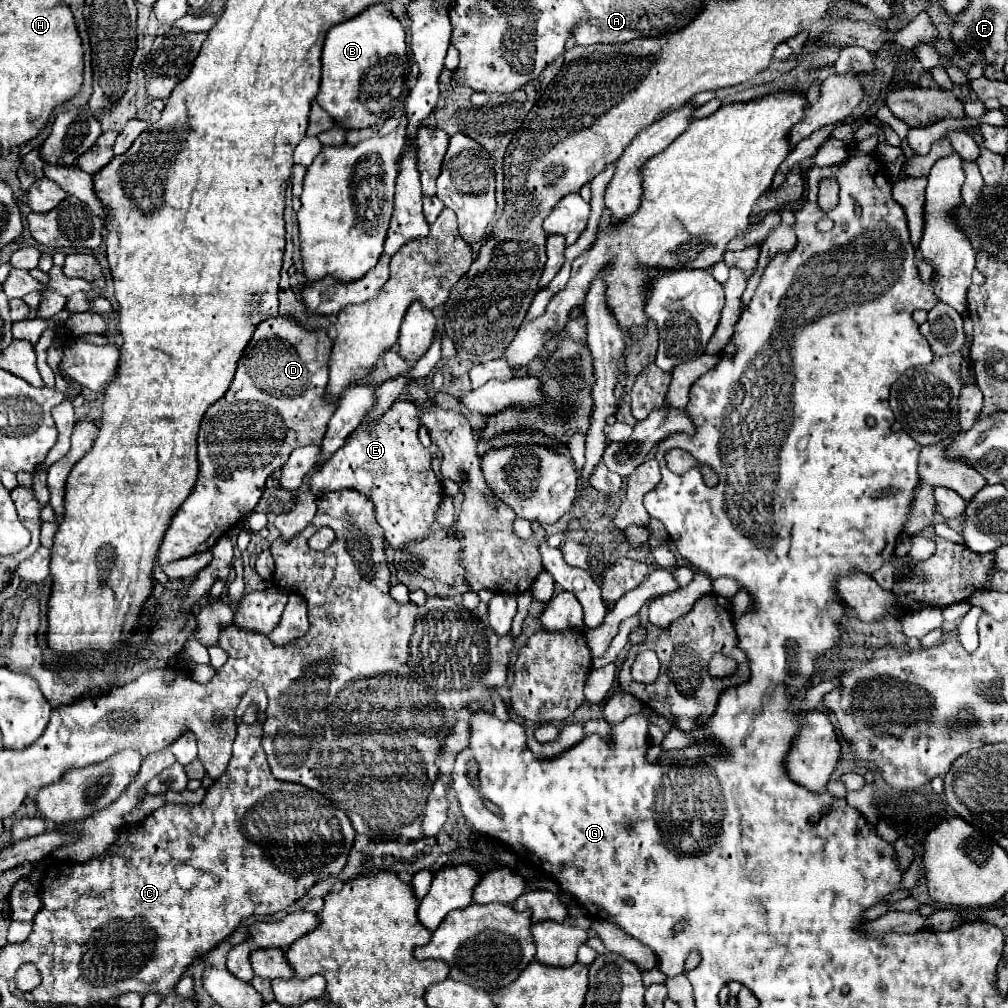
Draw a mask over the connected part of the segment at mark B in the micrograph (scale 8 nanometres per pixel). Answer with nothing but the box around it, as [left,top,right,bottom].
[317,4,409,128]

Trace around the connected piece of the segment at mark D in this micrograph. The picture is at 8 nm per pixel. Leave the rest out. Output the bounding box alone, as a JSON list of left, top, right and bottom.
[157,316,335,564]

